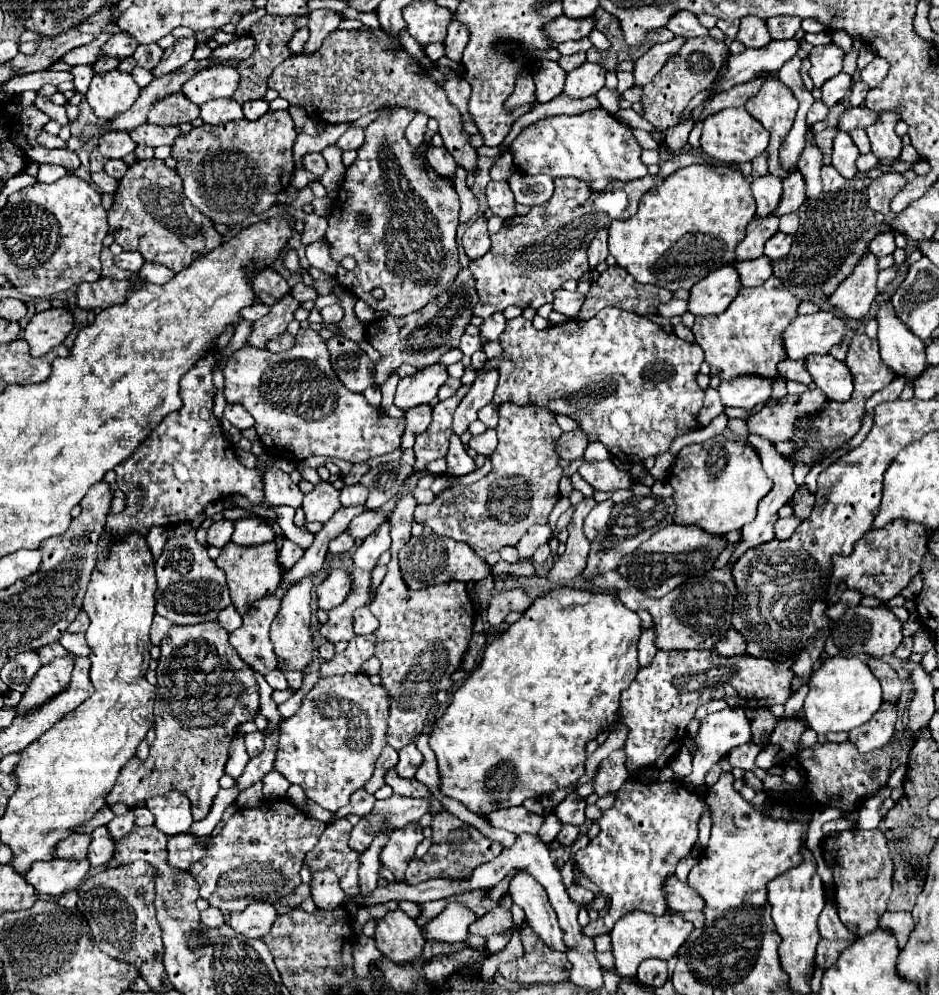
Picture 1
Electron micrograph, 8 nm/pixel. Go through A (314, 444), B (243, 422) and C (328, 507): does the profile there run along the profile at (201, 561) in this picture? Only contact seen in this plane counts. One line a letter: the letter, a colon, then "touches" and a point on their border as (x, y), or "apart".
A: apart
B: apart
C: apart

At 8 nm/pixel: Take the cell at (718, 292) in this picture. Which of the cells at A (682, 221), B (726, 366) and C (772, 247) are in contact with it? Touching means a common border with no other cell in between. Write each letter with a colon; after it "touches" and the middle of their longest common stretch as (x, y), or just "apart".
A: touches (710, 272)
B: touches (725, 310)
C: apart

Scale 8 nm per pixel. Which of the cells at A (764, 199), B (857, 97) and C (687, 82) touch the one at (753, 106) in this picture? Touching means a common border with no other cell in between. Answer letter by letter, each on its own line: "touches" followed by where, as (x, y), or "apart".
A: touches (775, 176)
B: apart
C: apart

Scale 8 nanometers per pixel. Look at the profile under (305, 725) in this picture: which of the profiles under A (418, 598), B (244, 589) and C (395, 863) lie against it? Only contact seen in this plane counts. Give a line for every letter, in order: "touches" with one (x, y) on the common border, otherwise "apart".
A: touches (389, 711)
B: apart
C: apart

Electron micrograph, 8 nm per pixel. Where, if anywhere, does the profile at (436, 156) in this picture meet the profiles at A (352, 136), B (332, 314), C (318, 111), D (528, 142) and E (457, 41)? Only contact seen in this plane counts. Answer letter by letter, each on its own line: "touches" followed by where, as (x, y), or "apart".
A: apart
B: apart
C: touches (451, 155)
D: apart
E: apart

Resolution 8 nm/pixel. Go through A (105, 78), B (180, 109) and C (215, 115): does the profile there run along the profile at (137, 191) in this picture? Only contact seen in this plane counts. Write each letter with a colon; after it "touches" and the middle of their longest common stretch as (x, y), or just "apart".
A: apart
B: apart
C: apart

